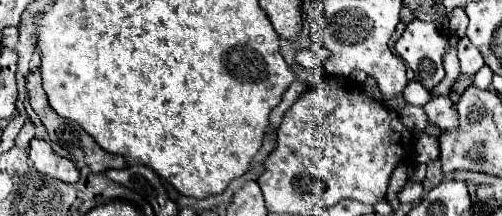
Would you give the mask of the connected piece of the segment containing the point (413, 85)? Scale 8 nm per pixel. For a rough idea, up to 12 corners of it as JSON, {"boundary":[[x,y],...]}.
{"boundary":[[409,82],[403,96],[413,106],[431,100],[423,84]]}

